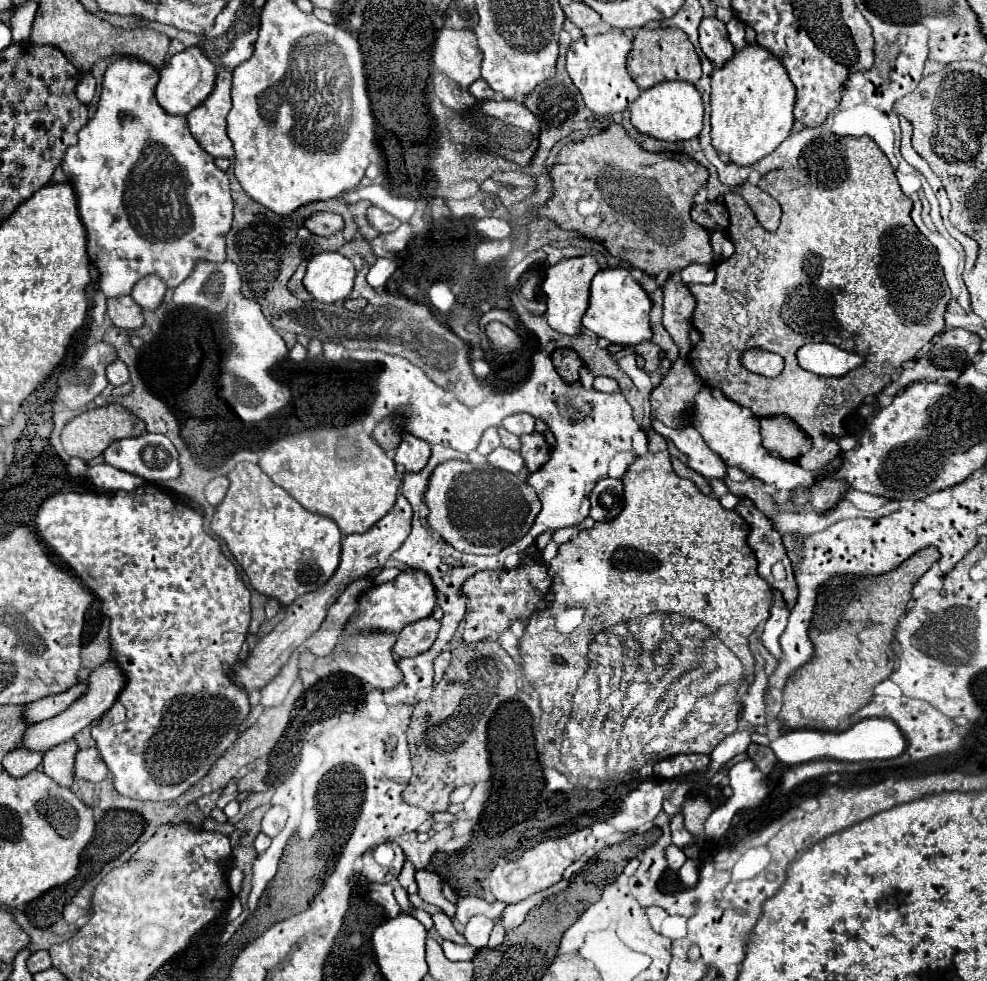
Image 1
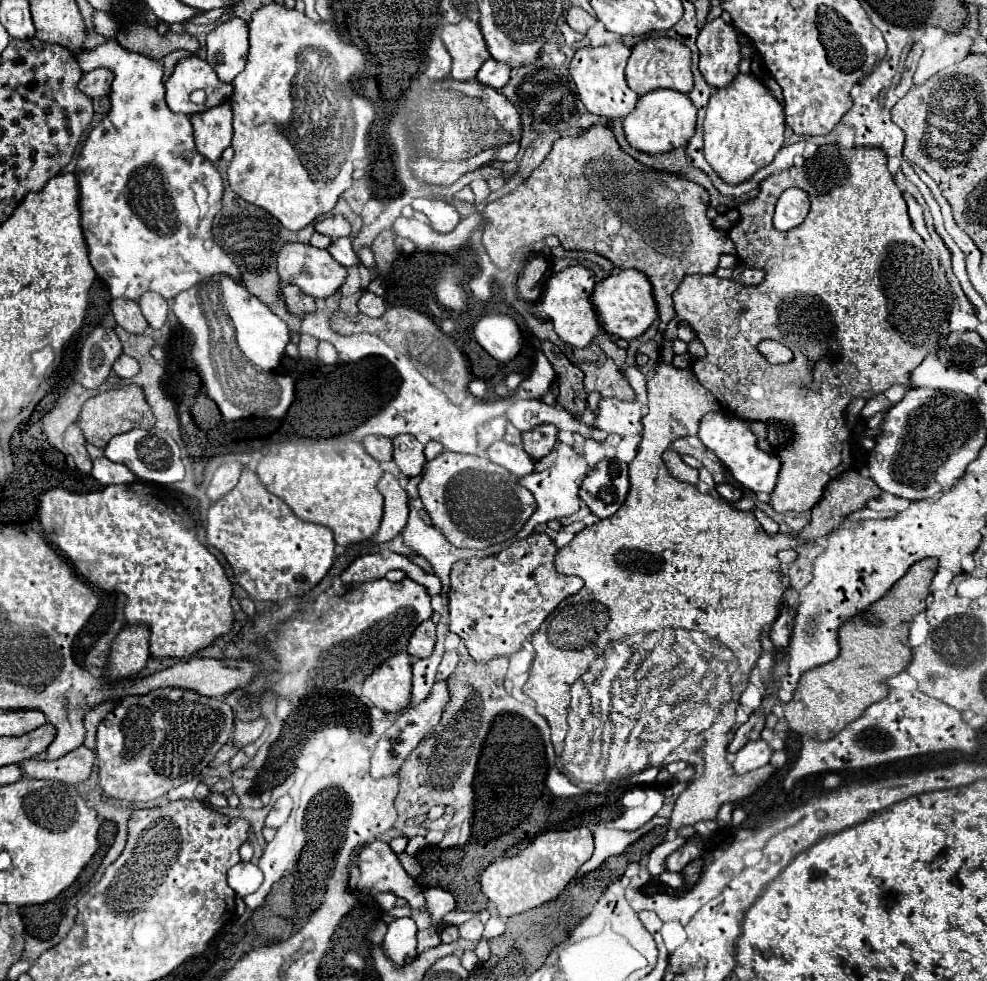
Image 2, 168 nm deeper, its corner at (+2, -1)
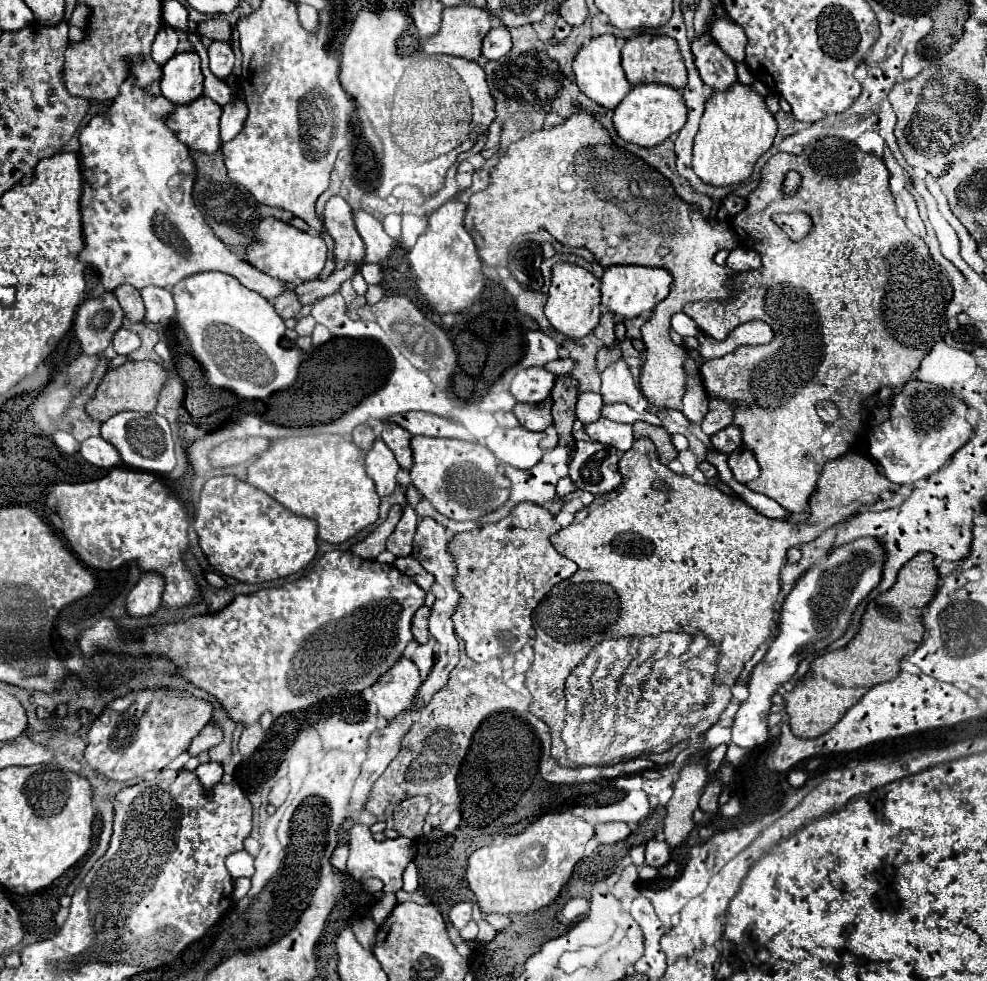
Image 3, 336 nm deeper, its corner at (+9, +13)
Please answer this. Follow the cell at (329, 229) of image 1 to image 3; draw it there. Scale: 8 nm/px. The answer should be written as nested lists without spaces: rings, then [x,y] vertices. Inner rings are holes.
[[[333,196],[325,204],[325,228],[333,238],[333,260],[343,264],[363,264],[365,244],[355,228],[351,206],[343,196]]]

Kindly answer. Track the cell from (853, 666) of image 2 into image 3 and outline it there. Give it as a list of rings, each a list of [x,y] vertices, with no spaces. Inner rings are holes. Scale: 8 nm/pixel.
[[[921,552],[911,558],[899,570],[895,586],[869,604],[857,636],[845,648],[819,656],[811,664],[807,684],[797,686],[793,692],[783,696],[791,732],[795,736],[817,738],[829,732],[843,718],[843,714],[863,698],[867,690],[871,690],[875,684],[893,680],[899,674],[899,664],[905,654],[915,652],[915,648],[919,648],[923,642],[925,626],[921,622],[921,612],[933,600],[939,582],[939,572],[933,566],[933,558],[935,556],[929,552]]]

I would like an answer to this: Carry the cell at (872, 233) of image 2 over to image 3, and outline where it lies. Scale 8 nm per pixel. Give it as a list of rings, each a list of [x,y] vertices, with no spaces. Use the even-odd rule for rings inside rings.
[[[825,138],[825,140],[819,140],[811,146],[805,148],[803,154],[799,156],[793,156],[793,154],[775,154],[761,170],[761,182],[757,186],[757,190],[747,198],[747,208],[745,212],[737,214],[735,220],[733,220],[733,228],[739,236],[739,244],[743,248],[751,248],[751,250],[757,250],[761,256],[763,256],[763,266],[753,270],[753,272],[741,272],[737,278],[735,278],[735,286],[737,290],[737,296],[731,298],[729,302],[691,302],[685,306],[685,314],[691,316],[697,326],[707,334],[707,336],[713,336],[715,340],[725,340],[729,336],[729,332],[741,324],[741,322],[749,322],[749,320],[765,320],[771,328],[773,328],[773,342],[769,344],[761,344],[761,346],[741,346],[737,348],[733,354],[725,354],[721,358],[715,358],[715,360],[707,360],[701,364],[701,376],[703,376],[703,384],[705,384],[705,390],[707,390],[707,396],[713,398],[713,400],[725,400],[733,406],[733,426],[737,426],[741,432],[743,432],[743,446],[749,446],[749,450],[753,452],[755,460],[759,462],[759,468],[761,468],[761,474],[751,480],[747,484],[749,490],[753,492],[761,492],[769,498],[773,498],[775,502],[779,502],[785,510],[789,512],[803,512],[807,506],[809,506],[809,496],[813,494],[815,490],[815,484],[821,476],[821,470],[823,470],[823,464],[827,460],[833,460],[833,458],[839,458],[843,456],[851,446],[853,442],[857,440],[855,438],[855,432],[859,432],[859,428],[863,426],[863,422],[869,418],[869,412],[867,408],[863,406],[863,400],[867,400],[869,396],[877,394],[883,386],[905,386],[905,382],[913,380],[915,378],[915,372],[921,364],[921,360],[931,352],[931,348],[941,340],[941,330],[943,330],[943,324],[945,324],[945,312],[947,312],[947,306],[951,302],[951,284],[949,280],[945,278],[945,274],[941,272],[941,266],[929,256],[929,250],[925,246],[925,242],[917,236],[917,234],[911,234],[903,222],[903,218],[897,214],[897,208],[895,208],[895,198],[889,190],[889,170],[885,168],[883,160],[873,156],[873,154],[865,154],[861,152],[855,144],[847,142],[847,140],[837,140],[837,138]],[[789,170],[797,170],[801,174],[801,186],[795,194],[783,194],[781,186],[783,186],[783,180],[785,180],[785,174]],[[793,210],[803,210],[803,212],[809,212],[811,218],[813,218],[813,230],[811,234],[801,240],[801,242],[793,242],[777,224],[773,224],[773,214],[777,212],[793,212]],[[821,400],[833,400],[843,416],[843,422],[837,422],[837,424],[825,424],[821,422],[821,418],[817,416],[817,410],[815,410],[815,404],[821,402]]]

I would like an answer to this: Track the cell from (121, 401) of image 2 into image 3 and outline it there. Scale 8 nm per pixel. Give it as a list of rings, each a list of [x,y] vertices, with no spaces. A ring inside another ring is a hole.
[[[139,360],[139,362],[125,362],[117,368],[109,368],[103,382],[97,388],[95,398],[85,406],[87,414],[93,420],[105,422],[109,416],[123,412],[123,410],[135,410],[135,412],[153,412],[161,394],[163,384],[167,382],[167,370],[151,360]]]

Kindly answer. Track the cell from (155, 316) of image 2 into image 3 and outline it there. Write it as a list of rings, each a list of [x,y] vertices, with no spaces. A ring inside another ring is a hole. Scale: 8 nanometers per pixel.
[[[147,286],[141,290],[147,314],[145,314],[145,322],[163,322],[169,320],[175,314],[175,302],[173,302],[173,294],[165,288],[155,288],[155,286]]]

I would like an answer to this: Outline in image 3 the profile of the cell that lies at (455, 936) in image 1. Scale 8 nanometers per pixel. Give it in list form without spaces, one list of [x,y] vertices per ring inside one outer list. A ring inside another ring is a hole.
[[[355,824],[349,830],[349,860],[347,860],[347,872],[351,872],[351,878],[355,880],[367,880],[367,878],[379,878],[383,882],[383,896],[381,902],[371,910],[371,920],[381,924],[393,910],[395,906],[395,892],[403,888],[403,870],[409,864],[409,860],[415,856],[415,842],[409,838],[395,838],[395,840],[383,840],[377,842],[373,840],[373,834],[369,826],[365,824]]]

